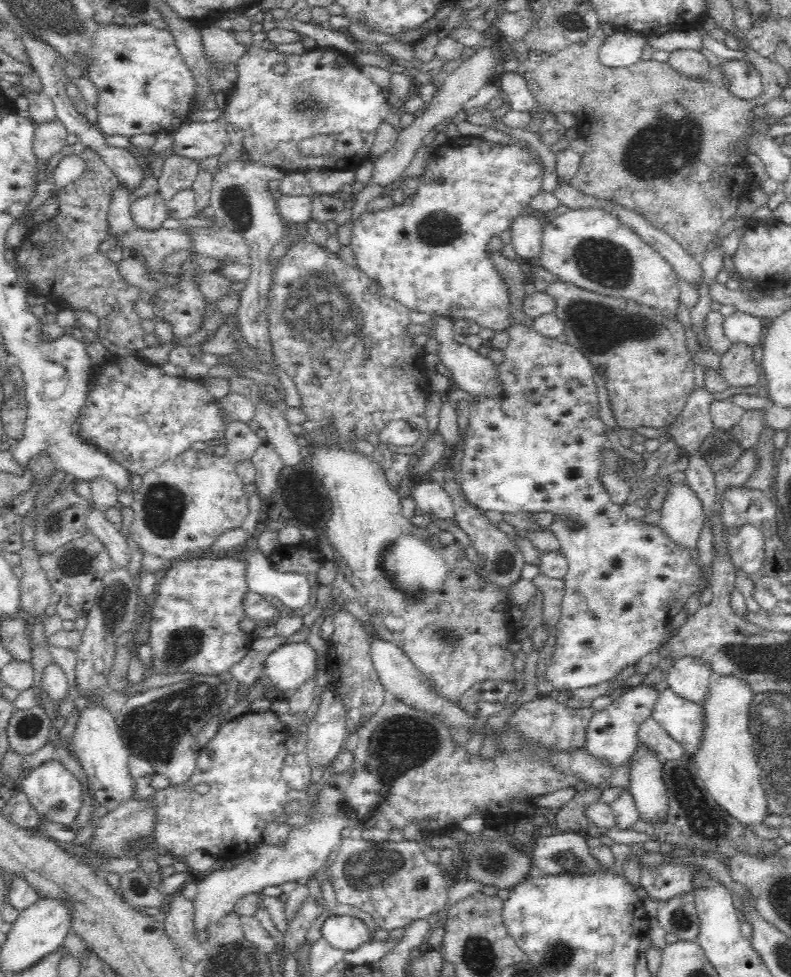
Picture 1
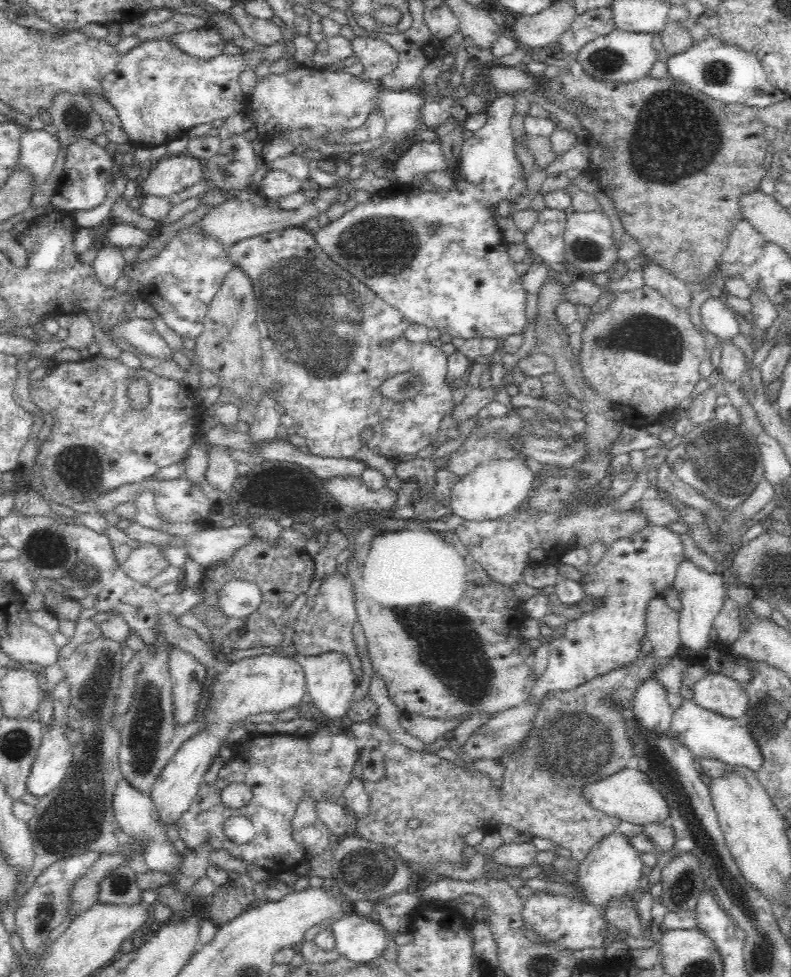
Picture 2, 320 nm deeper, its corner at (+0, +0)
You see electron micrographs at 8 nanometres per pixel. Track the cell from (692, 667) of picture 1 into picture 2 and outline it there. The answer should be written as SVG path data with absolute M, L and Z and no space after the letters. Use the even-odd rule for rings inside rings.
M707 674L692 686L693 701L706 710L742 720L749 705L749 694L739 682L723 674Z

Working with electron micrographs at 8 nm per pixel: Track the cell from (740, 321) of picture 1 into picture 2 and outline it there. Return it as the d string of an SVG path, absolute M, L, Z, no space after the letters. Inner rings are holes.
M724 297L708 298L700 308L702 324L718 341L729 341L740 334L739 315L728 306Z

